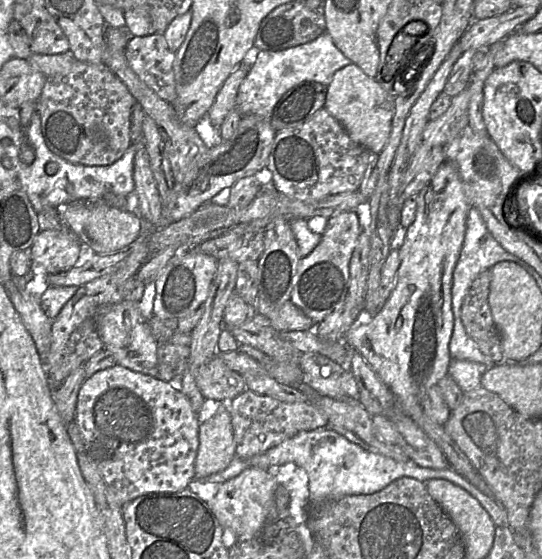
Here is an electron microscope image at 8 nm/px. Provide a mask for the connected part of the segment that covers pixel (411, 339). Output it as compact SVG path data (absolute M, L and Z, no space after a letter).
M445 160L429 184L418 193L415 219L405 229L405 238L399 249L400 265L391 295L376 315L372 316L367 311L360 312L343 339L366 359L410 417L418 406L422 406L427 390L448 374L451 359L449 343L454 327L452 278L464 242L470 208L458 169L452 162Z

